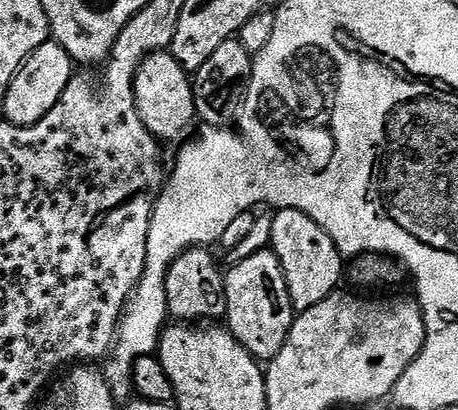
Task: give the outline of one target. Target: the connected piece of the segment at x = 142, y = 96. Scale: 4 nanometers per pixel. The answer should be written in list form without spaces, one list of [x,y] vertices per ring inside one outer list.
[[[170,51],[155,52],[143,60],[135,75],[137,114],[145,122],[145,130],[152,132],[156,140],[175,140],[191,123],[196,123],[195,103],[191,89],[192,77],[171,56]]]

